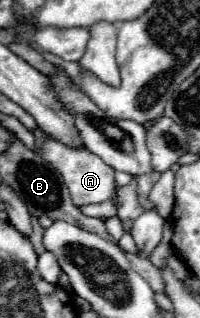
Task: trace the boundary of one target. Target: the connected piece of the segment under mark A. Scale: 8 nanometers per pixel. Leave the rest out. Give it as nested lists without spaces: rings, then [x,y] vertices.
[[[47,136],[45,144],[41,146],[41,156],[43,156],[43,160],[47,160],[47,164],[51,164],[63,176],[63,182],[69,188],[69,194],[71,194],[71,200],[75,206],[99,204],[99,202],[107,202],[115,196],[113,168],[109,164],[105,164],[99,156],[89,152],[87,148],[71,148],[71,146],[65,146],[63,142]]]

